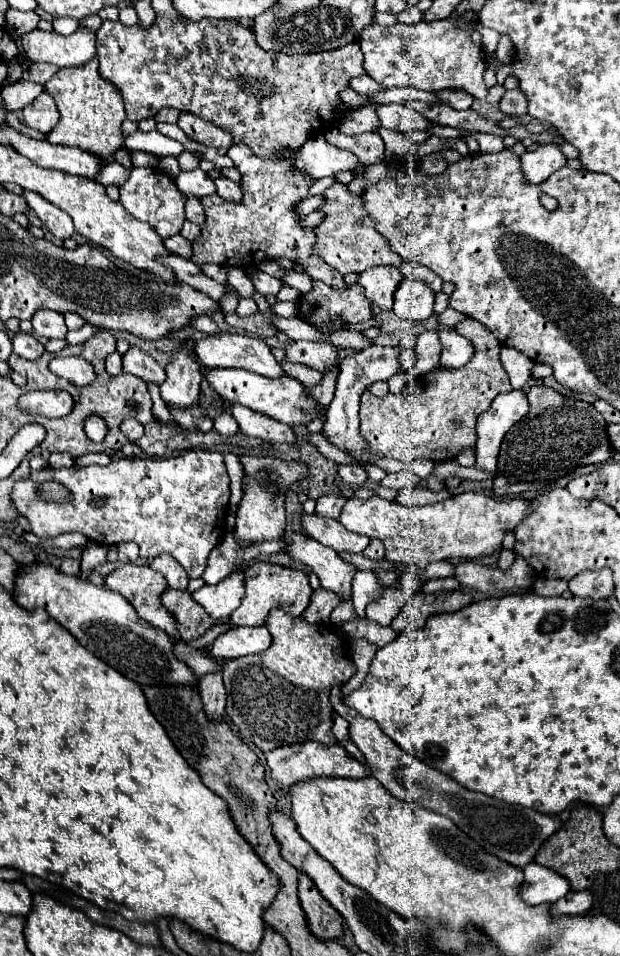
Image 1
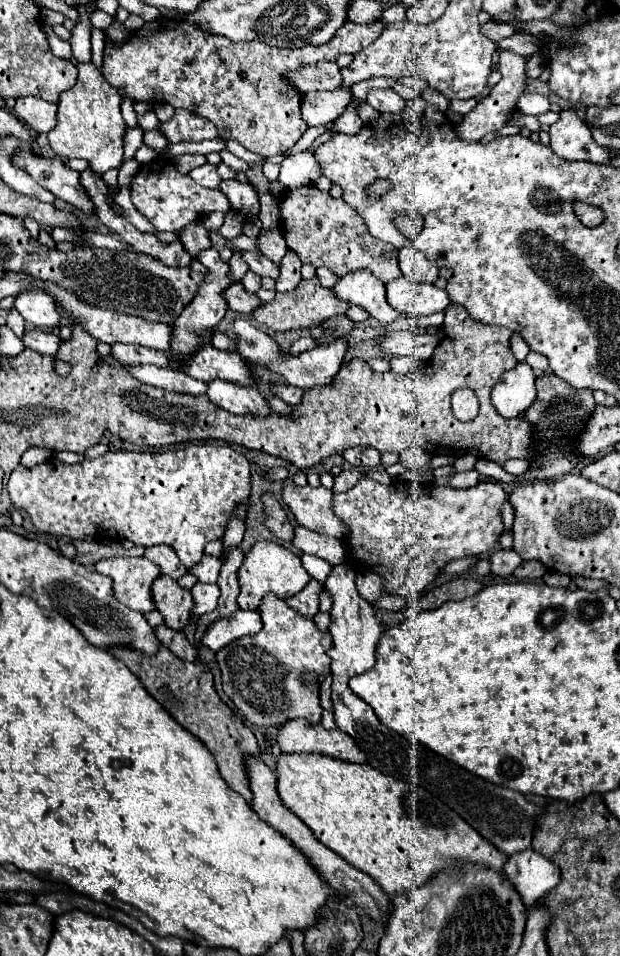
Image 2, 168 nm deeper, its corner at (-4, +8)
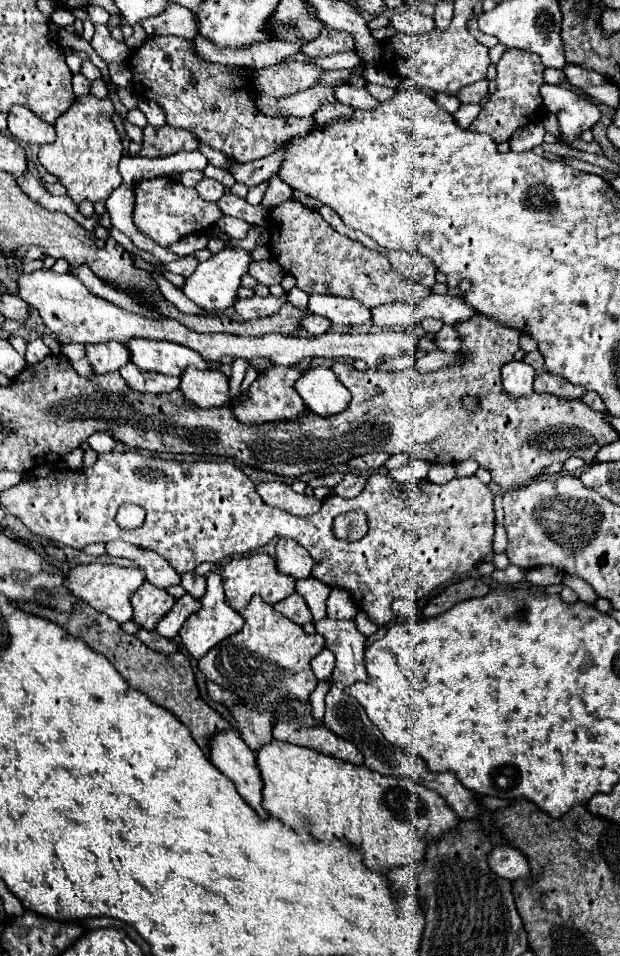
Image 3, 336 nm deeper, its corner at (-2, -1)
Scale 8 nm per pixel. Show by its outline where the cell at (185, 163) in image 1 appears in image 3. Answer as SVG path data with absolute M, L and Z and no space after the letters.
M184 171L184 173L180 173L180 183L182 185L186 185L186 187L194 187L200 179L204 177L204 173L202 171Z

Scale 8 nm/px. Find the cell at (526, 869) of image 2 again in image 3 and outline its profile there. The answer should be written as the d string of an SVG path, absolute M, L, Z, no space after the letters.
M510 845L494 847L488 857L488 863L496 875L500 875L502 879L508 879L508 881L528 879L528 875L530 875L528 859L516 847L510 847Z

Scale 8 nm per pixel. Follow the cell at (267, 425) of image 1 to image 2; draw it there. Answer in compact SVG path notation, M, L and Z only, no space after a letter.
M210 380L206 396L232 414L270 414L270 406L252 386L240 386L228 380Z

